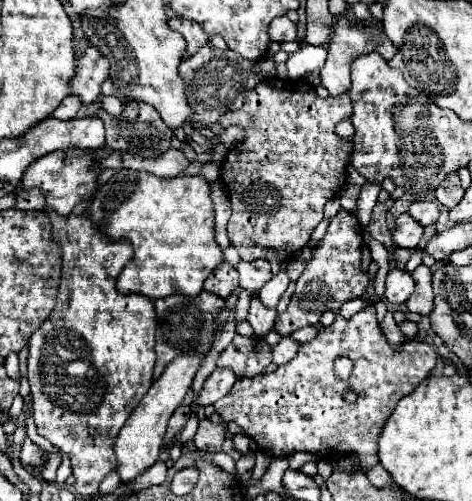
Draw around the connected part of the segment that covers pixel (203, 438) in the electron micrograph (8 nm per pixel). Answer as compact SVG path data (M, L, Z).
M204 417L198 425L196 437L194 437L194 445L198 449L206 449L210 453L218 453L222 451L222 443L224 443L224 433L226 433L226 425L214 425L208 417Z

